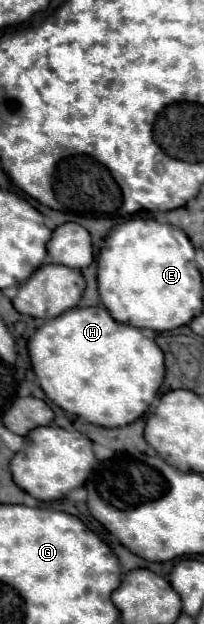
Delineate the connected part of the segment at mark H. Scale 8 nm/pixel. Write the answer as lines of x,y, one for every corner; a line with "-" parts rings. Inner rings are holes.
103,306
71,308
63,312
63,316
47,320
27,340
27,348
33,372
47,398
65,412
77,414
87,422
105,428
127,426
135,422
139,416
143,416
149,410
151,402
155,400
157,390
163,384
165,376
161,348
153,340
145,338
139,328
129,324
119,324
117,320
113,320
107,308

